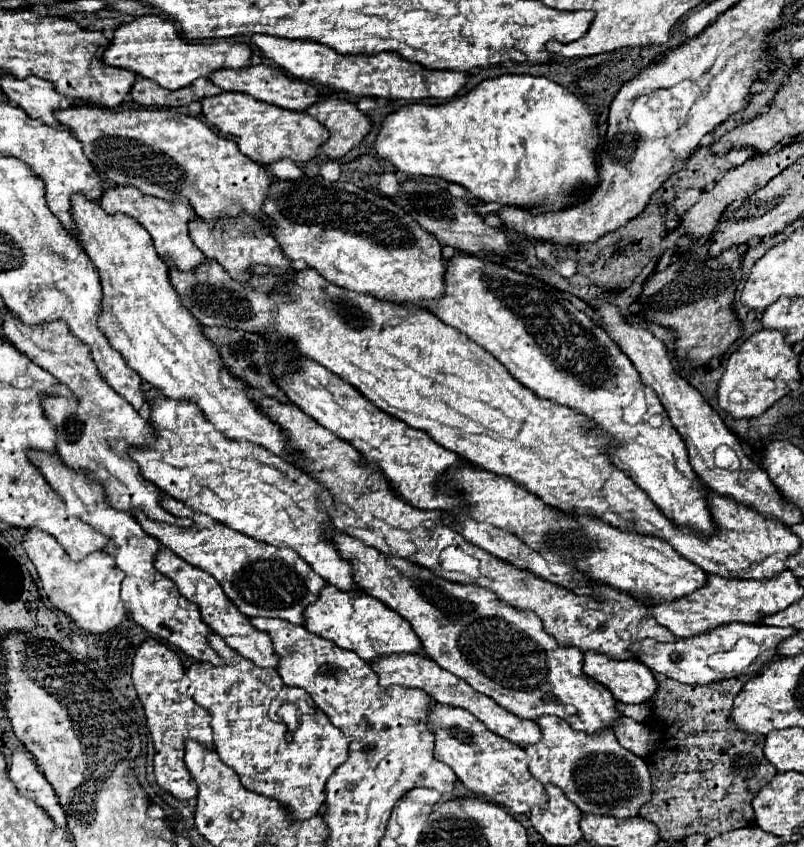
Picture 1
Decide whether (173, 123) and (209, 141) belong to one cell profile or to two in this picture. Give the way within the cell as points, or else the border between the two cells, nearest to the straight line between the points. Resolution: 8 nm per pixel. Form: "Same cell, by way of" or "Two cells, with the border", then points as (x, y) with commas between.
Same cell, by way of (190, 137)

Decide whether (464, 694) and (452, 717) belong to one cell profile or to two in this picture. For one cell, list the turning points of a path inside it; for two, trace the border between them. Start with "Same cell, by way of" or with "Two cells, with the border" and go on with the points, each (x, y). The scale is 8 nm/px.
Two cells, with the border (432, 701), (468, 710), (491, 732), (523, 747)

